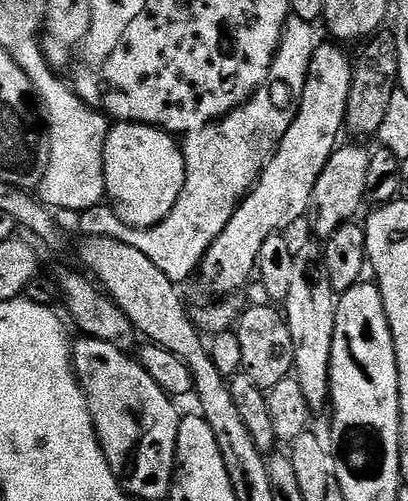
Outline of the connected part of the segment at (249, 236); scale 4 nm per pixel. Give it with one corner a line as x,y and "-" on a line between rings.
324,44
315,48
306,83
296,102
298,115
289,119
276,149
263,165
258,181
251,186
250,193
242,199
232,220
228,220
228,226
220,232
220,236
216,236
202,257
202,264
196,271
196,282
202,285
204,293
232,296
230,294
240,289
249,280
250,274
252,278
255,273
264,240
273,234
289,231
293,222
300,221
305,214
307,217
316,180
320,180
320,172
324,172
339,145
338,133
343,133
346,124
348,92
353,75
349,53
324,56

